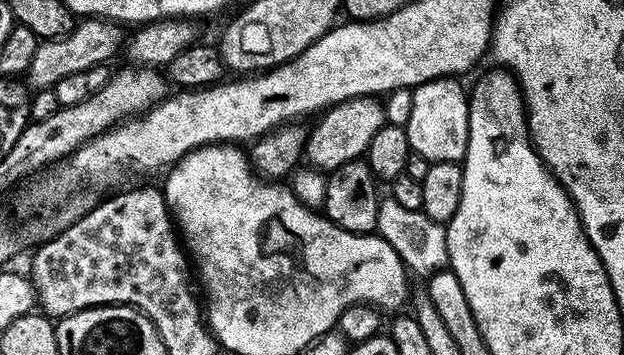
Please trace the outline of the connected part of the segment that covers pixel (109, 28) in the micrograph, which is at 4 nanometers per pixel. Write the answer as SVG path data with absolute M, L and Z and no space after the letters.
M85 17L77 21L76 27L61 38L43 39L34 52L34 60L26 75L26 82L33 91L50 90L62 80L62 76L70 76L73 72L84 72L91 66L102 66L111 63L111 58L121 51L126 42L125 27L103 18Z

